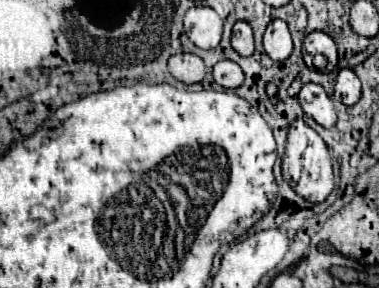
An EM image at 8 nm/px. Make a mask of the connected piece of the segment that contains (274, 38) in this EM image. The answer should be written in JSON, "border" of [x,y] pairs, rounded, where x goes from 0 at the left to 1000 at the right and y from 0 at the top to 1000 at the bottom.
{"border":[[[723,66],[697,115],[697,170],[712,205],[723,212],[749,212],[770,184],[770,128],[760,108],[755,73]]]}

